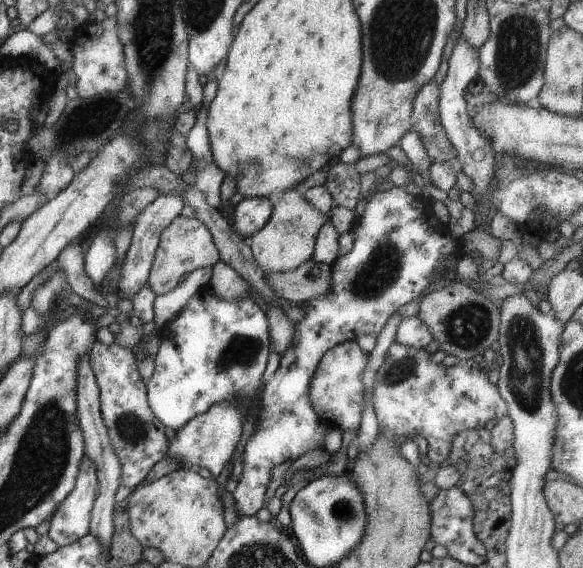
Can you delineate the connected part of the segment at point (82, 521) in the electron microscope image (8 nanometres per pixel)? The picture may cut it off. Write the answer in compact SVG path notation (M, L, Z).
M85 455L80 460L75 486L49 519L46 534L57 547L74 543L89 533L90 512L98 491L96 466Z

